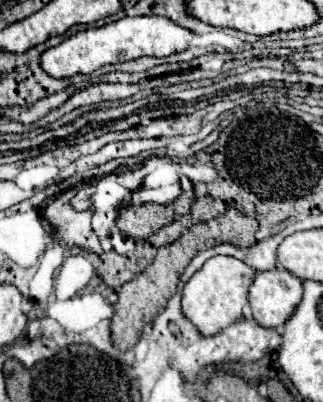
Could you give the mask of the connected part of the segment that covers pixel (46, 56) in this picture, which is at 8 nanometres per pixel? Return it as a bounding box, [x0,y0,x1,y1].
[42,16,194,78]

